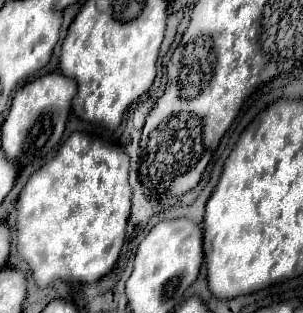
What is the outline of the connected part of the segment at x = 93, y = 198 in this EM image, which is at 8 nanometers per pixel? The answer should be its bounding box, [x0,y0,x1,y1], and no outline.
[16,133,132,287]

